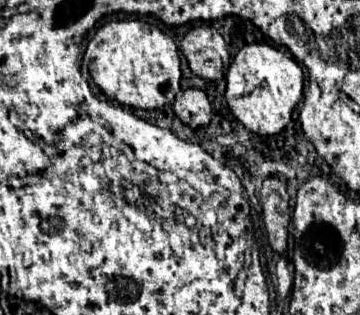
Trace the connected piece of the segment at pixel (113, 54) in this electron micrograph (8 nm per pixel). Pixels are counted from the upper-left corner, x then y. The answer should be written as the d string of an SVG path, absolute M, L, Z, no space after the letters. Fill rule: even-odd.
M121 19L121 21L109 21L103 27L97 29L93 39L87 47L91 55L91 77L97 83L97 87L113 101L133 107L133 109L159 109L173 101L173 97L181 90L182 72L178 47L175 41L165 35L159 27L151 23L141 23L137 19Z

